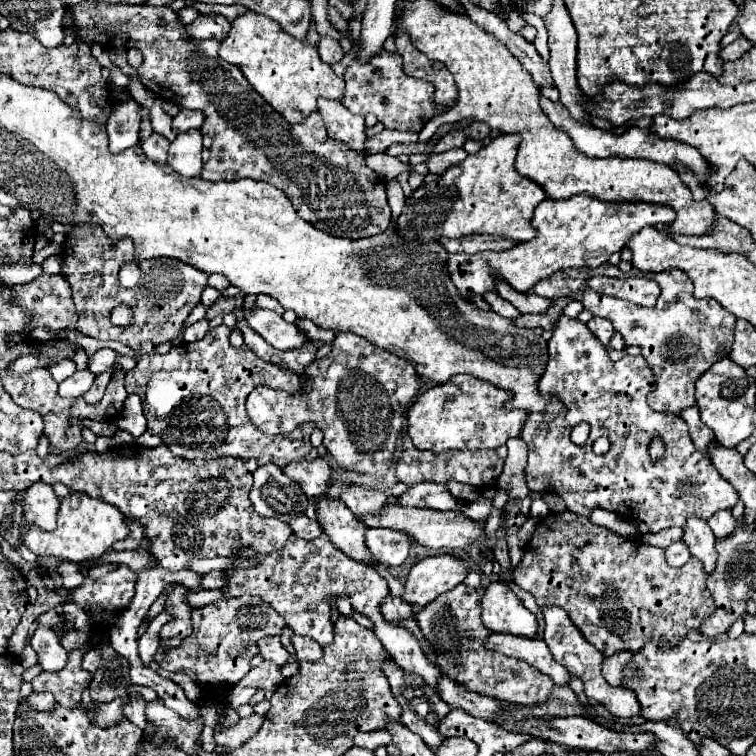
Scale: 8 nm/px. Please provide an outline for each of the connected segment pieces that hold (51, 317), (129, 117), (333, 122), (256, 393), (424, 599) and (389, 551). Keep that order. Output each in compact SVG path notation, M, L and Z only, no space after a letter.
M40 275L38 279L26 283L26 285L18 285L18 287L12 287L14 289L14 297L12 297L12 303L22 309L22 311L28 311L32 317L30 317L30 329L38 329L38 327L48 327L54 335L60 335L60 333L66 333L66 331L72 331L76 329L74 323L78 321L78 311L74 311L74 301L72 301L72 293L70 293L70 285L66 281L64 275Z
M128 101L126 105L114 107L114 111L106 123L112 153L120 153L138 143L138 129L140 129L138 107L140 105L136 101Z
M318 99L318 111L332 139L348 143L354 151L366 155L364 143L368 137L362 115L354 115L340 101L330 101L330 99Z
M338 333L332 341L332 351L324 359L310 363L310 367L304 373L304 379L306 377L312 377L314 385L310 393L302 395L288 395L270 387L256 387L246 399L246 411L252 423L268 435L278 435L292 431L300 421L312 421L324 433L324 447L342 469L360 475L384 477L392 465L396 439L404 429L406 411L420 389L420 377L414 371L414 367L408 361L398 359L396 355L380 347L374 347L370 341L354 333Z
M434 555L418 561L404 583L402 599L414 607L424 607L436 595L450 591L462 583L468 573L468 563L452 555Z
M370 527L366 531L366 547L386 567L398 567L406 561L410 549L410 537L406 533L382 527Z

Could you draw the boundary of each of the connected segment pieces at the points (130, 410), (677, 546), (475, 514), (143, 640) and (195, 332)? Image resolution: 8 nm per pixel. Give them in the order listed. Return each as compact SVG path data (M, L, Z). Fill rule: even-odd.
M130 393L126 397L124 403L124 411L120 413L120 417L116 419L118 427L128 431L132 437L140 437L146 431L146 417L142 411L142 401L138 399L138 395Z
M676 541L666 549L666 561L672 567L682 567L682 563L686 563L688 559L690 559L690 551L682 541Z
M480 497L475 502L472 502L462 511L462 514L472 517L474 520L487 521L490 517L490 511L492 508L492 502L490 499Z
M164 611L150 621L146 633L138 639L138 649L140 649L140 659L142 663L148 667L152 661L154 661L154 653L158 649L158 633L160 633L160 627L170 619L170 615L166 615Z
M200 319L198 323L190 325L186 331L184 331L184 343L192 343L192 341L198 341L206 335L208 331L208 321L206 319Z

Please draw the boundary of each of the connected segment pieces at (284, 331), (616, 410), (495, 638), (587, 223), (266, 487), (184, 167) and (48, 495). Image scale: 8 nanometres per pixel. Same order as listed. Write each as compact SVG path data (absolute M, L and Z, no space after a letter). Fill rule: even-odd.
M252 307L252 309L244 309L244 317L256 333L260 333L272 347L276 347L280 351L298 349L298 347L302 347L302 343L310 341L308 335L302 329L298 329L298 325L286 323L274 311L264 311L264 309Z
M562 315L562 319L558 319L554 327L552 339L548 341L548 355L550 359L538 387L542 393L556 393L566 403L568 413L558 419L548 419L538 413L528 413L520 437L528 445L526 479L532 491L552 489L564 499L570 513L584 517L588 517L594 507L614 511L622 517L630 517L632 513L632 517L646 523L652 533L666 527L684 527L690 517L708 521L710 515L714 515L716 511L732 509L738 503L738 493L734 491L734 487L730 487L730 483L722 479L722 475L716 471L710 459L694 447L686 431L686 423L682 423L682 419L672 413L658 413L648 407L646 395L654 391L654 373L650 371L642 355L638 357L624 355L622 359L612 361L606 355L604 345L590 333L588 327L566 315ZM580 421L590 423L592 431L584 445L574 445L570 441L570 431ZM602 435L610 439L610 451L604 455L596 455L592 451L592 443ZM652 435L660 435L666 443L666 455L662 461L652 461L646 451Z
M492 633L486 639L486 647L492 651L498 651L502 655L510 655L516 659L526 659L532 667L538 667L542 673L550 675L556 685L568 685L570 683L570 673L560 665L554 663L552 653L548 651L546 643L542 639L522 639L514 635L498 635Z
M574 195L570 199L544 199L536 209L532 217L532 227L538 231L538 235L528 241L514 245L508 251L482 251L476 255L468 253L456 253L448 257L448 271L450 277L462 295L462 299L470 301L474 295L486 295L488 291L496 293L496 281L498 277L504 279L512 289L520 293L528 293L530 287L534 287L538 281L550 277L552 273L568 267L598 267L610 259L612 253L618 253L626 247L626 239L630 235L636 235L646 225L668 225L674 221L674 211L664 205L648 205L648 203L604 203L598 199L592 199L590 195Z
M266 463L254 471L250 501L258 515L280 521L300 517L308 507L308 499L298 483L284 475L282 467L274 467L274 463Z
M196 129L178 133L168 151L168 165L182 177L198 177L202 171L202 133Z
M34 483L24 493L24 523L22 523L22 537L30 527L40 529L54 529L56 515L58 515L58 497L52 491L52 485Z

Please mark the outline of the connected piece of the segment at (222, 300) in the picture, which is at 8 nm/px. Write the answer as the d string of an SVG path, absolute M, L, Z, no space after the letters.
M242 295L240 297L218 297L216 299L216 303L214 305L210 305L208 307L208 311L206 311L206 319L214 319L216 315L224 315L224 313L230 313L232 309L236 309L236 307L242 307Z

